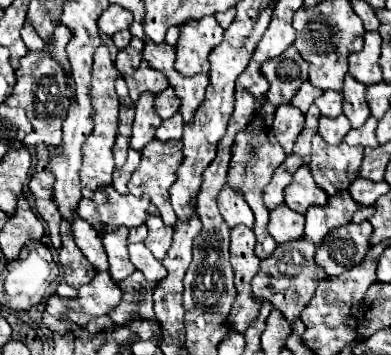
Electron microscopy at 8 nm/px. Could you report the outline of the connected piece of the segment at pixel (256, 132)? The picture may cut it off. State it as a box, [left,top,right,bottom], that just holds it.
[228,99,286,259]

